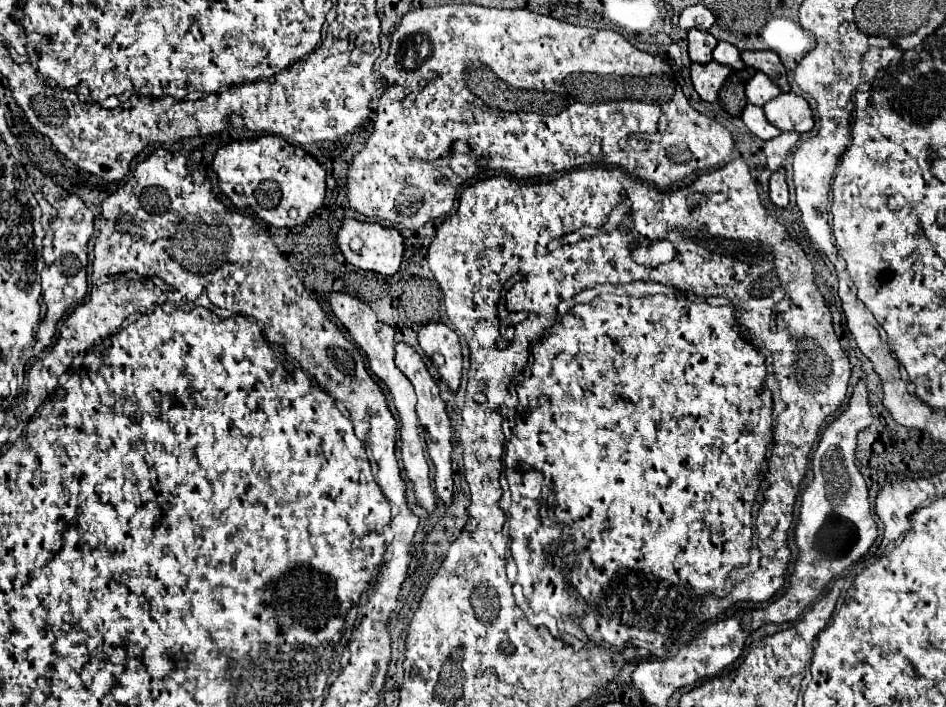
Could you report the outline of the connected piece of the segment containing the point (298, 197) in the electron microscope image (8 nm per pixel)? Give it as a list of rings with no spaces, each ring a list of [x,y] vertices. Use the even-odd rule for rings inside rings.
[[[265,135],[253,141],[231,141],[221,147],[213,157],[213,171],[221,193],[245,215],[265,221],[271,227],[295,227],[307,221],[307,217],[317,211],[325,199],[325,169],[303,149],[293,147],[285,139],[275,135]]]

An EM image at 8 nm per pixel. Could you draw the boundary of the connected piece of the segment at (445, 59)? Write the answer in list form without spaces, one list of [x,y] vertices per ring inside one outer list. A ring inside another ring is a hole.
[[[441,5],[441,7],[421,7],[413,9],[403,15],[397,31],[391,35],[391,49],[387,59],[381,63],[379,71],[387,79],[387,89],[383,97],[379,99],[379,109],[377,109],[377,121],[375,121],[375,131],[367,139],[367,145],[363,151],[359,151],[353,161],[349,163],[349,173],[347,173],[347,201],[349,207],[365,217],[377,217],[391,221],[393,225],[401,225],[405,229],[417,231],[425,223],[433,219],[445,219],[449,211],[453,209],[455,197],[459,187],[475,175],[475,162],[483,155],[487,155],[488,167],[496,172],[505,171],[505,175],[517,177],[517,179],[533,179],[533,177],[548,177],[557,171],[571,171],[577,167],[585,165],[601,165],[605,163],[607,167],[621,167],[623,171],[655,183],[659,189],[669,189],[677,181],[683,181],[687,175],[695,175],[701,171],[713,171],[725,165],[735,149],[733,137],[715,119],[709,119],[695,111],[687,97],[681,91],[681,85],[675,81],[673,69],[669,63],[665,63],[659,55],[651,55],[645,51],[635,49],[629,41],[625,41],[619,33],[609,31],[609,29],[587,29],[587,27],[575,27],[571,23],[533,13],[529,9],[495,9],[495,7],[481,7],[481,5]],[[591,37],[591,43],[583,47],[583,39]],[[455,141],[467,141],[471,143],[473,153],[453,153],[451,147]]]

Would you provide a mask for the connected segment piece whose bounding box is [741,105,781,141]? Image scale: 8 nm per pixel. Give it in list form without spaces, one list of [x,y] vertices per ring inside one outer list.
[[[747,105],[745,111],[743,111],[743,115],[741,115],[741,119],[743,119],[743,123],[745,123],[759,139],[763,139],[763,141],[769,141],[769,139],[781,135],[781,131],[779,131],[777,127],[773,127],[773,125],[765,119],[765,113],[763,113],[761,107]]]

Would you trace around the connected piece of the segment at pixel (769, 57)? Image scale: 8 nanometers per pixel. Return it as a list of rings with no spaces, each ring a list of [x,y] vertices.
[[[743,51],[741,53],[745,65],[769,75],[769,79],[777,81],[781,75],[785,75],[783,63],[779,59],[779,55],[775,55],[773,51]]]

